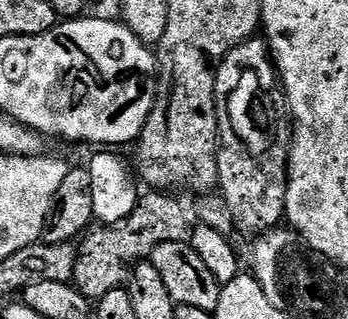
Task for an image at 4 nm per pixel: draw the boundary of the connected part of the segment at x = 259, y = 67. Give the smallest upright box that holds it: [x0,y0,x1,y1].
[215,38,293,233]

